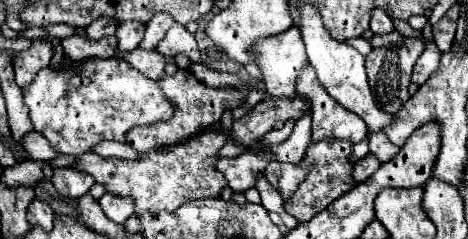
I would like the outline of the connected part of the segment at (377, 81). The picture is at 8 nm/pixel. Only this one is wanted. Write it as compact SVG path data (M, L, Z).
M404 36L402 43L380 47L380 49L374 49L374 51L372 51L373 48L370 42L363 37L348 39L346 43L355 48L364 57L366 56L368 81L370 81L370 89L372 89L372 95L374 95L378 107L388 111L388 113L398 113L404 107L404 103L408 101L408 97L410 97L408 95L410 75L412 75L412 67L416 63L416 59L424 51L424 41L416 39L416 37Z

